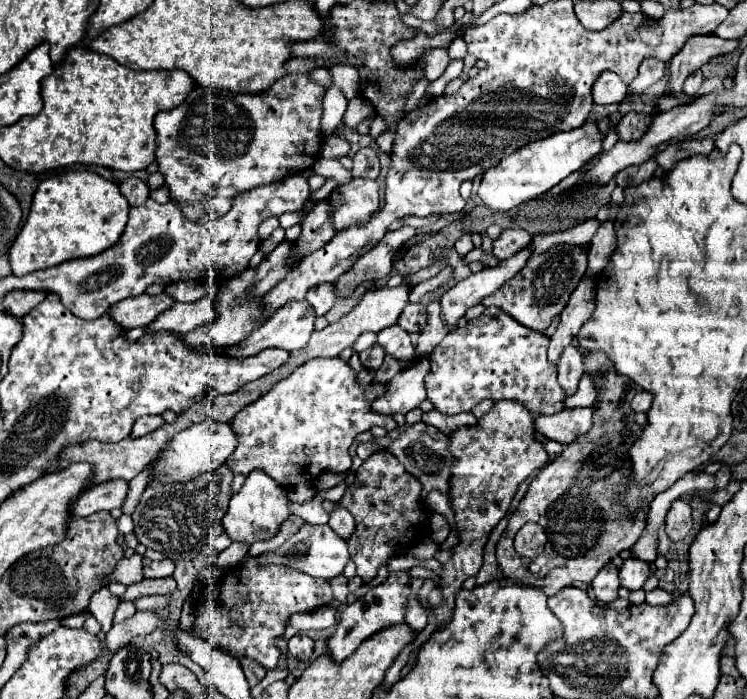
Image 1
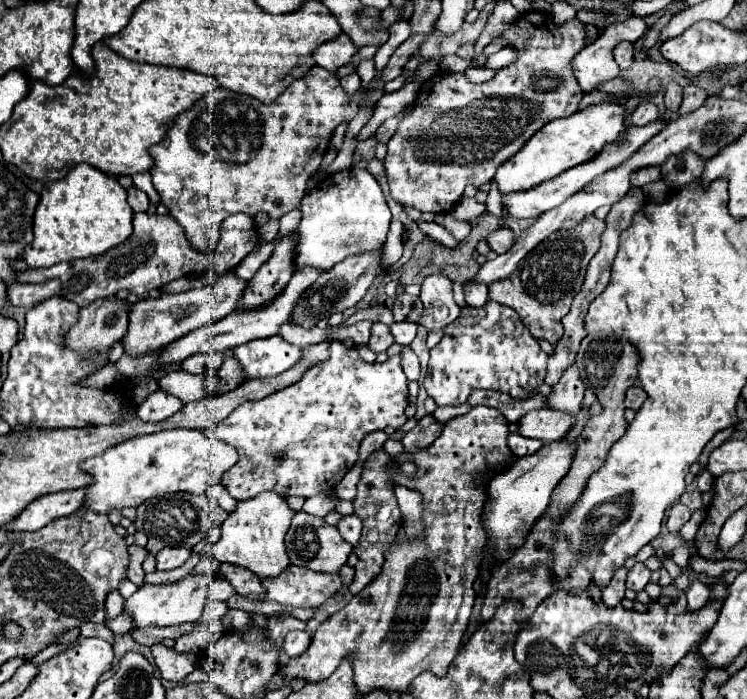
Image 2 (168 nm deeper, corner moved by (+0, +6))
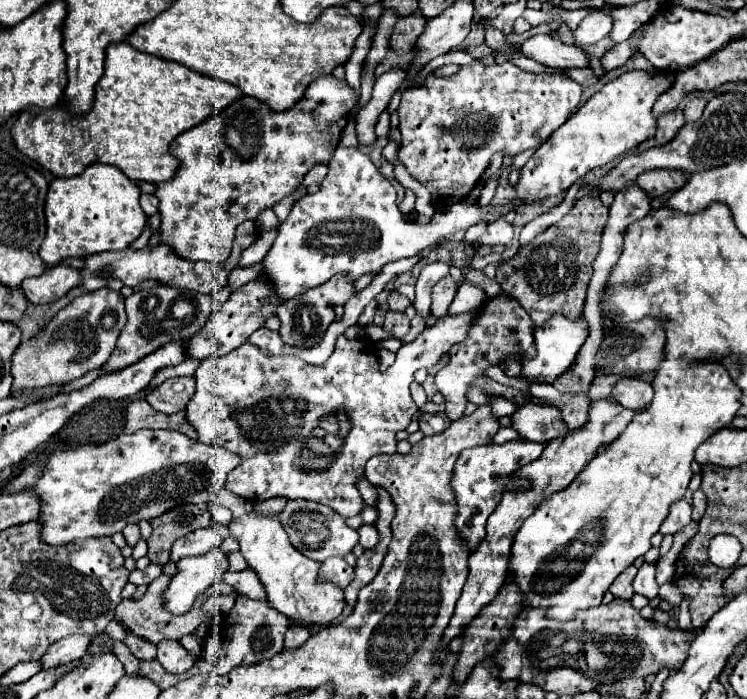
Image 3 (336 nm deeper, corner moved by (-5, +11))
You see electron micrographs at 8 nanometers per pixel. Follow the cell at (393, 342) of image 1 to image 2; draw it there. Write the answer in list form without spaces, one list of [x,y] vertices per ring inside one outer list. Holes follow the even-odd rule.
[[[393,322],[389,328],[391,328],[395,342],[401,346],[411,344],[415,334],[417,334],[417,324],[411,324],[411,322]]]

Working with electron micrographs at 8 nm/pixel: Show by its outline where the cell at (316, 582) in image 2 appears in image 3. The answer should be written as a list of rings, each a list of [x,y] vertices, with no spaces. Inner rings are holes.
[[[330,557],[324,561],[322,575],[330,581],[336,581],[342,589],[354,579],[354,567],[350,567],[344,559],[340,557]]]

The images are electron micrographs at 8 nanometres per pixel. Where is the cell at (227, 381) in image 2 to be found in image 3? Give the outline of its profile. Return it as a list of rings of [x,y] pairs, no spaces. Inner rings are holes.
[[[478,309],[436,319],[434,325],[426,327],[412,343],[404,343],[400,347],[396,363],[386,371],[378,369],[374,343],[366,337],[352,341],[340,335],[332,357],[328,357],[322,365],[306,363],[300,357],[264,355],[256,351],[256,345],[246,341],[228,355],[206,359],[196,369],[196,393],[184,409],[186,421],[196,429],[200,443],[216,445],[240,455],[240,465],[228,475],[224,485],[230,493],[252,503],[272,497],[306,499],[330,505],[344,519],[360,515],[366,503],[356,489],[356,483],[364,477],[366,461],[374,455],[396,453],[396,433],[406,429],[412,415],[418,411],[408,391],[414,381],[414,373],[422,367],[436,365],[452,345],[464,341],[476,321],[476,315]],[[322,421],[336,421],[334,443],[326,443]]]

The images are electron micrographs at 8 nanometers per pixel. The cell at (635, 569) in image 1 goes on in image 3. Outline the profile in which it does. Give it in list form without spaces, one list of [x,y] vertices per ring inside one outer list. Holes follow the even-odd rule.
[[[644,563],[640,569],[638,569],[638,575],[634,577],[634,591],[648,597],[648,599],[654,599],[658,597],[658,583],[654,579],[654,565],[650,563]]]

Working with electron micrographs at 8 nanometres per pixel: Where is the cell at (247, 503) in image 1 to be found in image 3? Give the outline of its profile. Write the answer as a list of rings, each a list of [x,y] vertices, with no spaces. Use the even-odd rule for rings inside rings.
[[[246,513],[242,517],[232,517],[228,523],[228,531],[240,541],[240,553],[244,555],[248,567],[258,573],[266,589],[266,601],[272,609],[276,609],[290,621],[298,621],[306,627],[332,625],[332,621],[342,613],[342,589],[336,583],[320,577],[320,561],[310,561],[298,549],[294,549],[284,529],[280,529],[280,521],[276,521],[276,515],[260,517],[256,513]]]

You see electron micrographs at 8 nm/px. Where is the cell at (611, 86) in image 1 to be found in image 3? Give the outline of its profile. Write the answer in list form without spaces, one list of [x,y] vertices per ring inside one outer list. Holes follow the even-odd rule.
[[[534,35],[526,39],[522,43],[522,53],[540,65],[560,71],[582,69],[588,65],[588,55],[582,49],[574,45],[564,45],[550,35]]]

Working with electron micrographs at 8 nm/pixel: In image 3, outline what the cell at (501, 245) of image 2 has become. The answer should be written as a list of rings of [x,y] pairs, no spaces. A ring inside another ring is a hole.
[[[498,217],[498,221],[492,221],[488,223],[488,229],[484,235],[480,235],[476,239],[476,245],[484,245],[484,247],[494,247],[494,245],[508,245],[512,241],[512,235],[514,235],[514,229],[512,225],[504,219],[504,217]]]

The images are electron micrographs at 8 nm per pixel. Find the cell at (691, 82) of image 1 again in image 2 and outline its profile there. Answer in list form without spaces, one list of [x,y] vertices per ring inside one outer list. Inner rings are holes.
[[[689,84],[689,86],[685,86],[683,88],[683,104],[681,104],[681,108],[679,108],[679,112],[683,114],[687,114],[687,112],[691,112],[691,110],[697,110],[703,102],[705,102],[705,98],[707,98],[707,92],[703,90],[703,88],[699,88],[699,86],[695,86],[695,84]]]

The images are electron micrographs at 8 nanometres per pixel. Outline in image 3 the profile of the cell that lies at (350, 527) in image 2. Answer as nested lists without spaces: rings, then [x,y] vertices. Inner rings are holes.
[[[364,525],[358,529],[360,533],[360,545],[364,549],[374,549],[378,545],[378,531],[374,525]]]

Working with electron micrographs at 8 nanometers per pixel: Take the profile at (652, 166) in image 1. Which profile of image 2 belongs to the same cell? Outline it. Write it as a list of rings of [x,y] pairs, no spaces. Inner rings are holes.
[[[645,166],[645,168],[639,168],[631,174],[631,186],[645,186],[649,182],[655,182],[661,178],[661,172],[659,172],[659,166]]]

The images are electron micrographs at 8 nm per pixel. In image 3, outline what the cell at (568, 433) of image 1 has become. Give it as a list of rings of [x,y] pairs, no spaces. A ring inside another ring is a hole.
[[[524,403],[512,415],[512,429],[518,431],[522,439],[544,443],[568,433],[568,427],[562,421],[562,413],[556,407],[540,407]]]

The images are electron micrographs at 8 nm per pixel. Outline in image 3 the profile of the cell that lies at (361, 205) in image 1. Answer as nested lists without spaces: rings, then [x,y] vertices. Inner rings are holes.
[[[338,147],[328,163],[328,175],[316,193],[302,197],[278,227],[272,249],[266,253],[260,279],[266,279],[280,303],[326,283],[334,275],[348,275],[350,281],[366,273],[380,273],[386,263],[416,255],[436,245],[448,233],[468,229],[480,221],[494,221],[504,207],[480,207],[456,203],[448,213],[434,213],[426,225],[410,223],[398,209],[396,189],[380,175],[368,155],[352,147]]]

